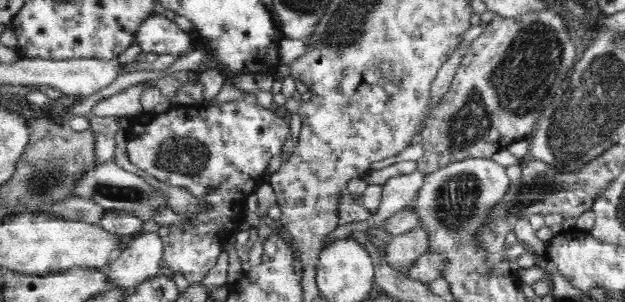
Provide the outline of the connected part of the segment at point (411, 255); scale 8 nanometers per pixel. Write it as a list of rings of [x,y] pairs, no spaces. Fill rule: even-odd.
[[[415,226],[415,229],[393,237],[389,241],[385,251],[386,260],[395,271],[405,274],[421,255],[428,253],[428,247],[427,235],[421,228]]]

